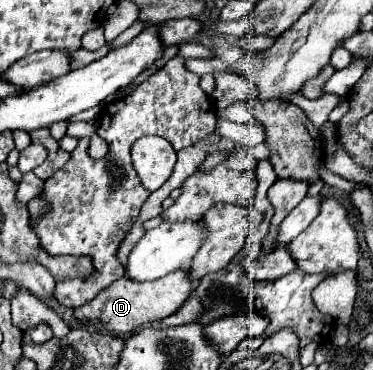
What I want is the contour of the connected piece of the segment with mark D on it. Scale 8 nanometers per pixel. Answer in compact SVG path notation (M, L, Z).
M178 269L158 281L132 281L130 277L120 277L114 281L108 289L100 291L90 303L84 307L74 309L76 321L100 321L108 331L114 331L118 335L130 333L138 327L144 327L148 323L160 321L168 315L172 315L184 301L188 299L188 293L192 293L194 281L188 279L188 269Z

